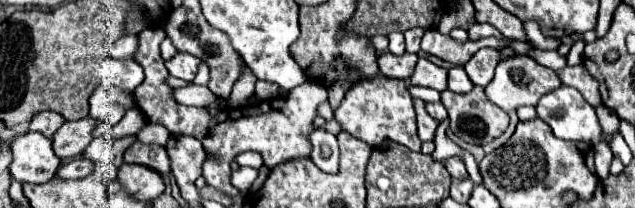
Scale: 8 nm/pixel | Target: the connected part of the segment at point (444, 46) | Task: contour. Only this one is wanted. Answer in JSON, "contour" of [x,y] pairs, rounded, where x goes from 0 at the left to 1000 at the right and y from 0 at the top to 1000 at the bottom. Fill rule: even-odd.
{"contour":[[[674,139],[665,168],[665,245],[687,264],[687,274],[712,303],[712,313],[731,313],[759,226],[789,240],[800,226],[800,202],[781,178],[769,178],[759,183],[756,197],[721,207],[709,168],[693,168],[687,139]]]}

